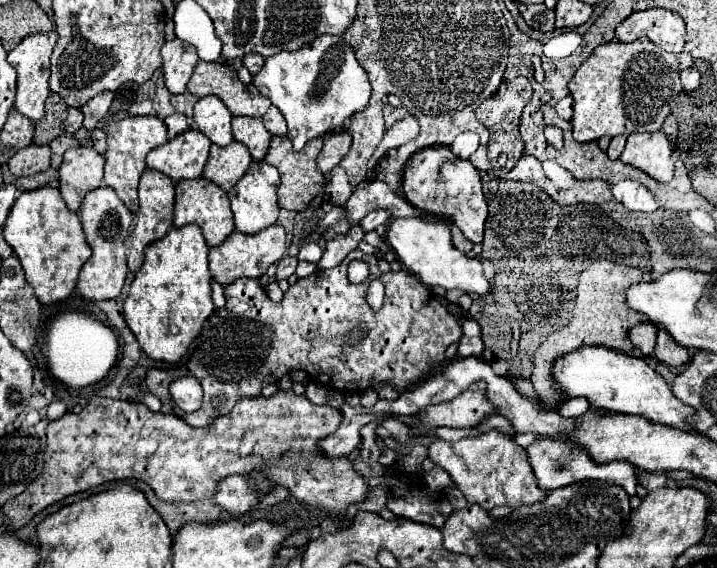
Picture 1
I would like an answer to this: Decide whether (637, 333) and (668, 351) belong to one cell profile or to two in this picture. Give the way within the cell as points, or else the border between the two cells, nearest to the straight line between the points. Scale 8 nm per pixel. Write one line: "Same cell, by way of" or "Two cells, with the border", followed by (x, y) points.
Two cells, with the border (652, 355), (655, 349), (658, 329)

